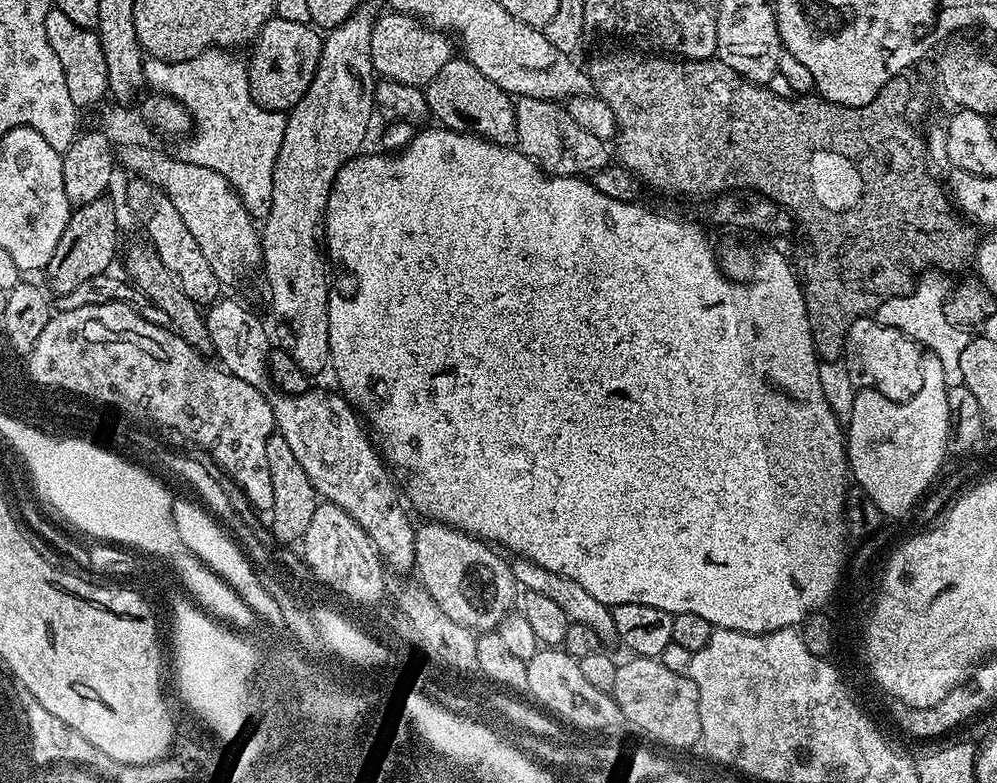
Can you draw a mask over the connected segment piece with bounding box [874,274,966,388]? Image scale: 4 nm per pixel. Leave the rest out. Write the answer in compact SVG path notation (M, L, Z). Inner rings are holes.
M932 274L936 276L924 276L921 275L917 279L911 292L905 294L905 296L894 296L883 301L884 304L877 312L874 312L874 319L878 321L882 326L890 326L894 330L902 330L902 334L906 334L911 340L916 341L917 344L923 346L927 351L933 352L936 357L942 362L942 374L946 374L946 382L949 388L963 384L962 378L962 366L960 365L960 359L962 358L962 350L966 343L966 336L963 336L961 329L946 318L944 313L944 301L948 299L950 295L950 287L943 275Z

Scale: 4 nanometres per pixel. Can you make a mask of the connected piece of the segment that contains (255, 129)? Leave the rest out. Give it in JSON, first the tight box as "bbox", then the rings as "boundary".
{"bbox":[142,46,286,222],"boundary":[[[217,46],[206,49],[186,62],[168,64],[165,60],[148,58],[144,61],[142,80],[145,85],[149,84],[152,87],[149,89],[153,93],[181,104],[191,117],[191,127],[194,131],[187,137],[189,140],[182,153],[183,159],[189,164],[206,166],[206,170],[214,170],[220,174],[236,191],[253,221],[263,222],[272,201],[274,166],[278,150],[282,146],[282,134],[286,130],[286,116],[283,112],[268,112],[253,102],[248,89],[248,70],[245,61],[231,56],[232,54],[231,51]]]}

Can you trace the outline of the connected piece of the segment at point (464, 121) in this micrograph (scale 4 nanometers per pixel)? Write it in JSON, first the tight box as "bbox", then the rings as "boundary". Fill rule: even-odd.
{"bbox":[426,58,516,146],"boundary":[[[453,58],[434,74],[434,78],[426,85],[426,95],[428,97],[428,110],[434,117],[437,116],[439,123],[446,128],[455,128],[457,130],[467,130],[475,135],[482,136],[491,144],[502,144],[505,146],[515,145],[516,142],[516,107],[511,95],[503,92],[478,66],[471,64],[469,60],[463,58]]]}

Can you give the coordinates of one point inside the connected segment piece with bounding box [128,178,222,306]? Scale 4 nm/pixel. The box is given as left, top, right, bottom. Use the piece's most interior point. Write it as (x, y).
(174, 246)

